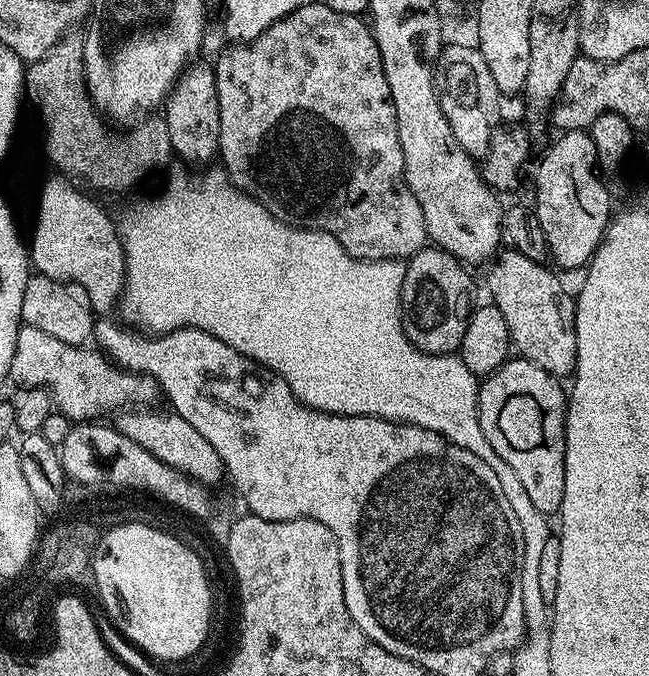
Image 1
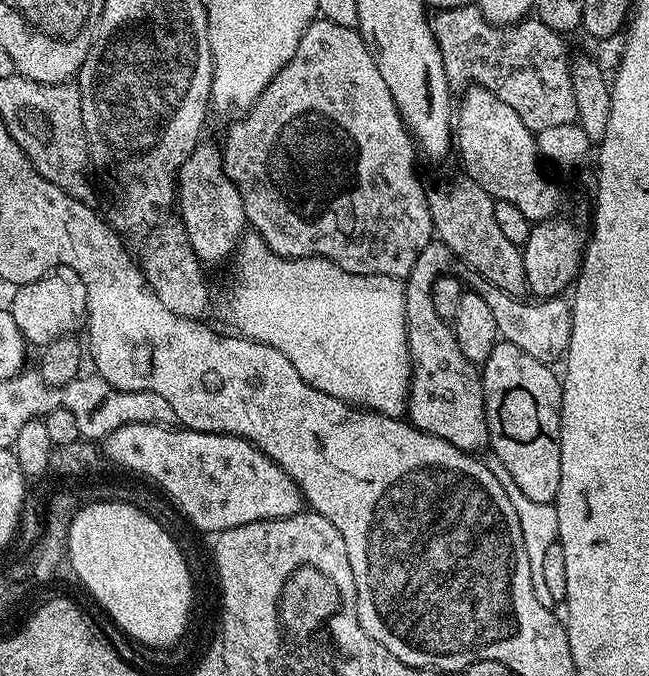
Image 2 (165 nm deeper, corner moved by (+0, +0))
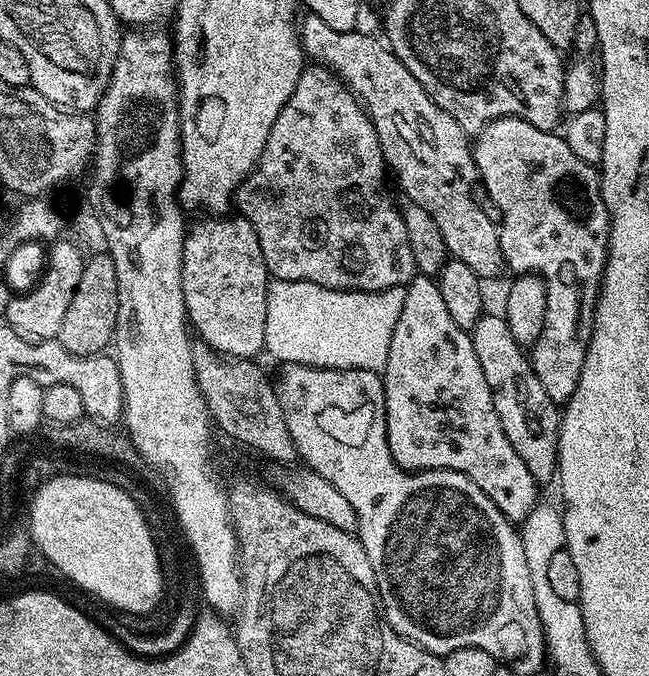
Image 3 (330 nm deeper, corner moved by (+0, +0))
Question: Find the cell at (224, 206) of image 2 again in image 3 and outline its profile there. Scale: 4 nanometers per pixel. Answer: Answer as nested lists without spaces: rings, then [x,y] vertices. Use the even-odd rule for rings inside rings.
[[[237,215],[236,220],[228,218],[200,218],[196,225],[187,229],[184,238],[184,253],[182,254],[182,294],[184,295],[184,311],[188,313],[188,322],[195,335],[203,343],[211,346],[216,352],[223,352],[225,356],[234,356],[237,360],[250,360],[259,357],[264,352],[264,335],[266,334],[266,298],[270,277],[268,267],[262,258],[262,246],[258,246],[258,234],[254,234],[254,226],[242,215]]]

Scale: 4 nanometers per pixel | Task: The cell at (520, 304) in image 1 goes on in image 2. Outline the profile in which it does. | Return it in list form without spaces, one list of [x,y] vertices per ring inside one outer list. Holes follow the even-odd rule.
[[[467,174],[459,175],[427,189],[435,239],[442,241],[460,261],[489,280],[493,289],[523,293],[528,283],[521,246],[514,245],[502,234],[502,226],[495,217],[496,201],[492,195],[482,190],[482,186]]]

